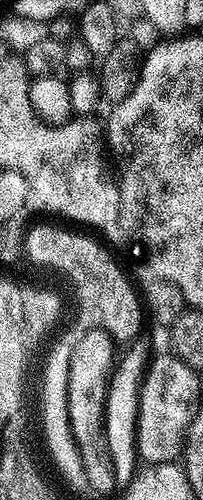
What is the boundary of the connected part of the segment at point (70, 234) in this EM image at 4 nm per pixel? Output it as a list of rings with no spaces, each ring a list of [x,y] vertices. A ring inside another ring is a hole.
[[[40,222],[24,232],[22,239],[27,243],[32,258],[39,259],[40,262],[56,262],[56,265],[64,266],[68,274],[76,274],[76,282],[80,282],[80,290],[84,290],[88,322],[100,322],[100,330],[105,330],[113,342],[130,343],[141,333],[140,325],[143,324],[144,318],[146,322],[141,295],[128,283],[128,278],[120,271],[119,264],[94,239],[79,234],[84,233],[79,229],[64,226],[51,226],[48,222]]]

